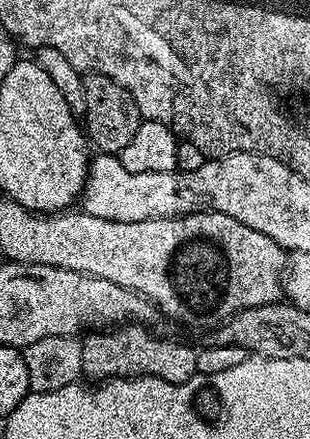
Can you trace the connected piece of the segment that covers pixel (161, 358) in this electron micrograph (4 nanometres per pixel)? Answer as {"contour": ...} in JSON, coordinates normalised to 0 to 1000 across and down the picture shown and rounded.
{"contour":[[[445,736],[306,749],[284,763],[294,765],[265,774],[261,795],[261,822],[284,866],[452,863],[458,854],[490,854],[548,872],[606,872],[642,854],[642,800],[632,793],[616,793],[603,781],[574,781],[565,772],[523,772],[519,765],[497,763],[487,749]]]}

